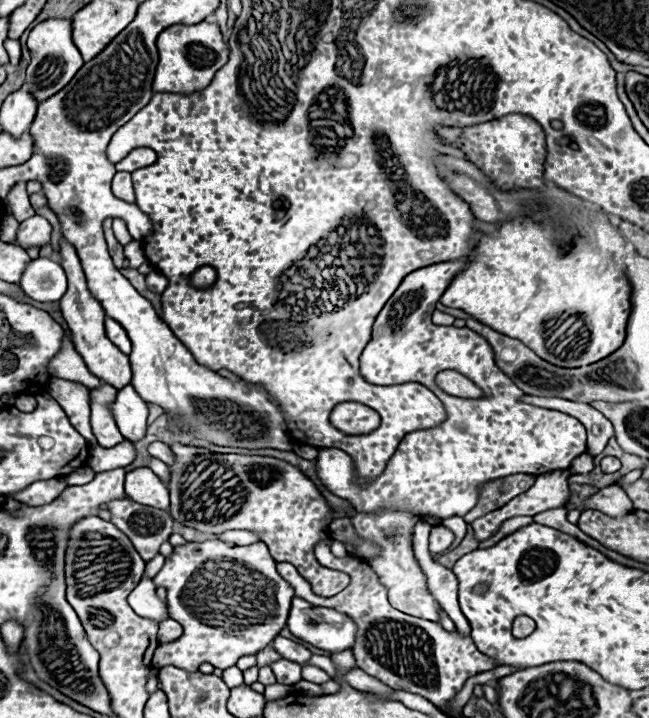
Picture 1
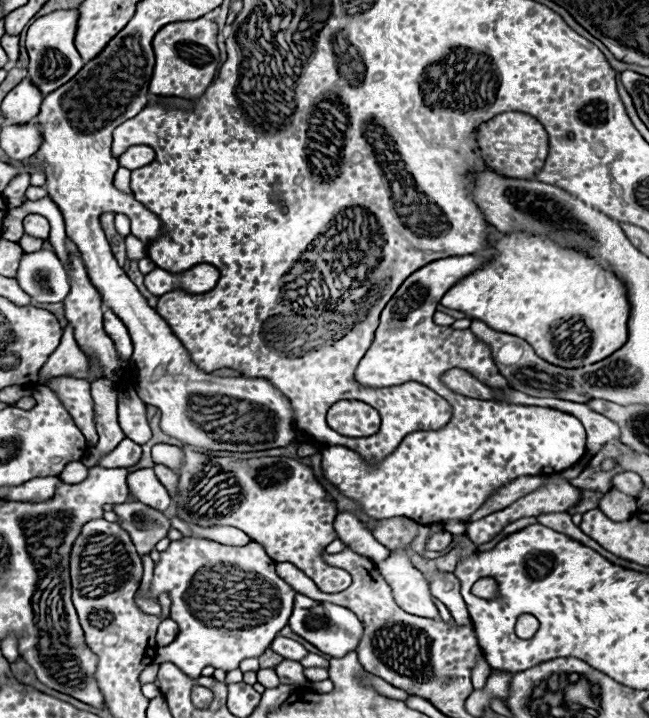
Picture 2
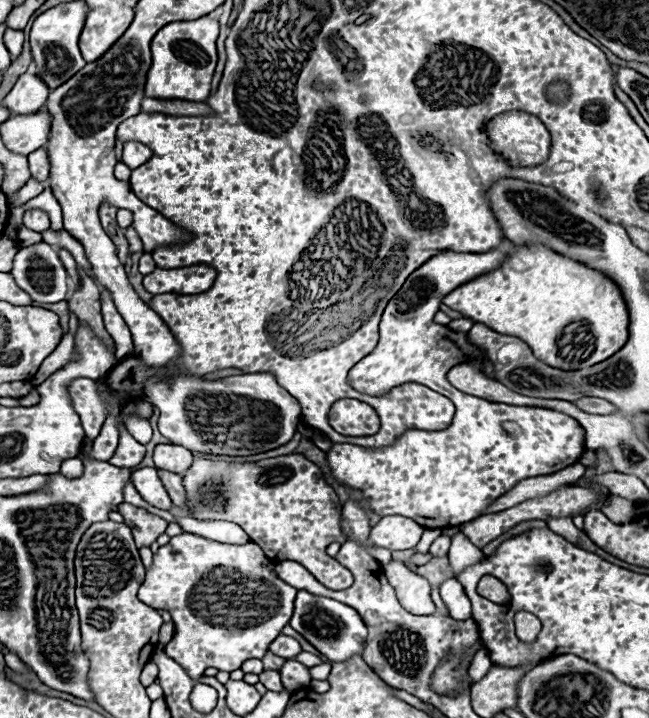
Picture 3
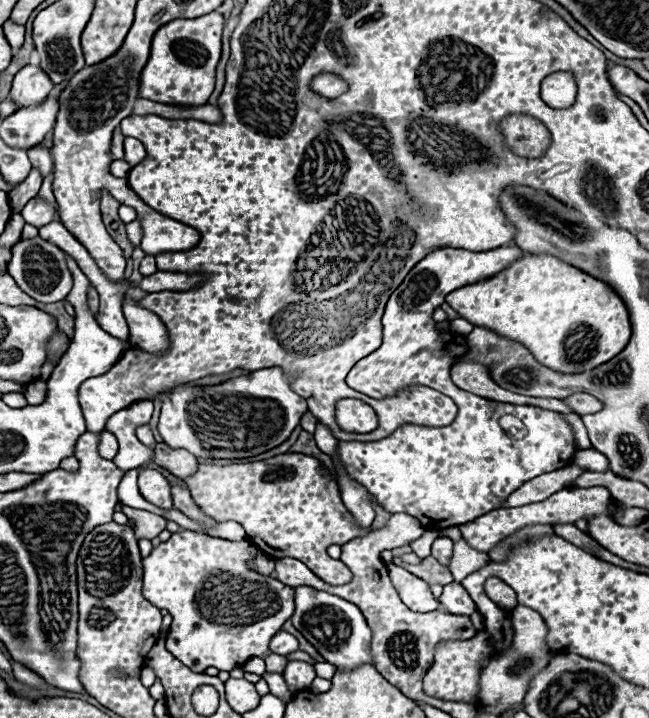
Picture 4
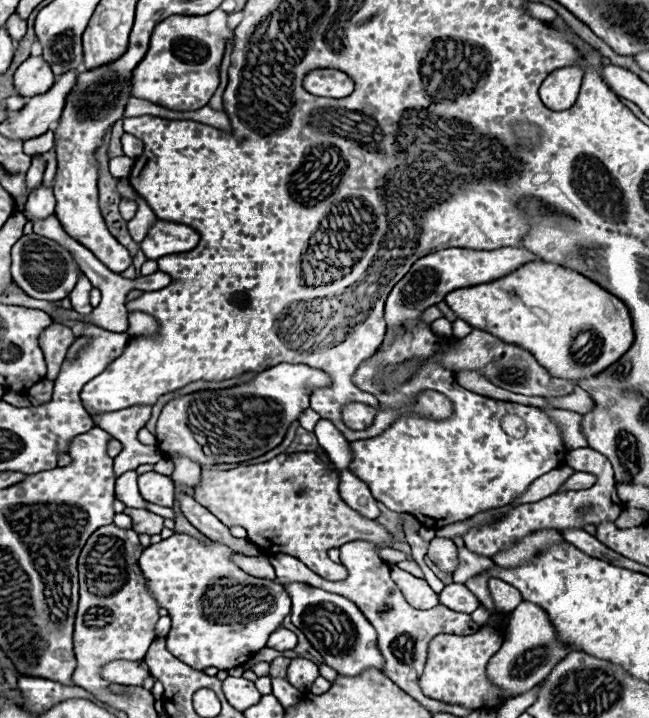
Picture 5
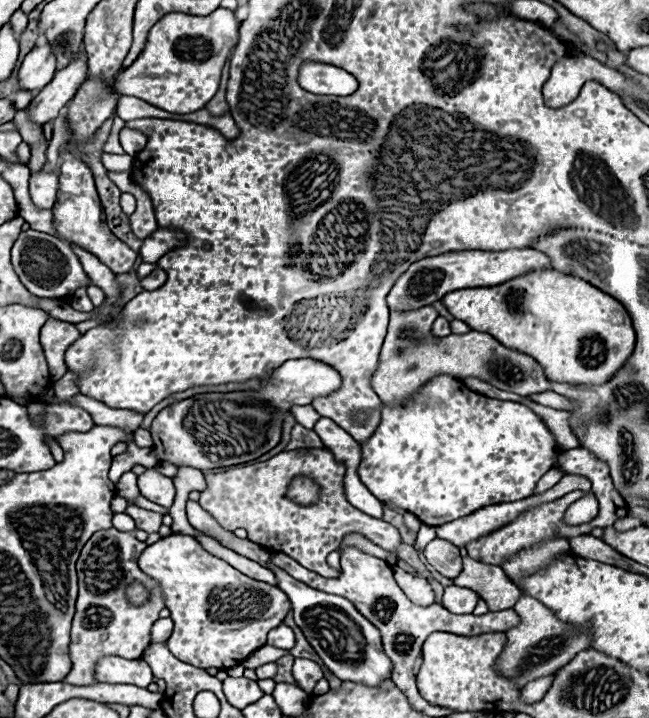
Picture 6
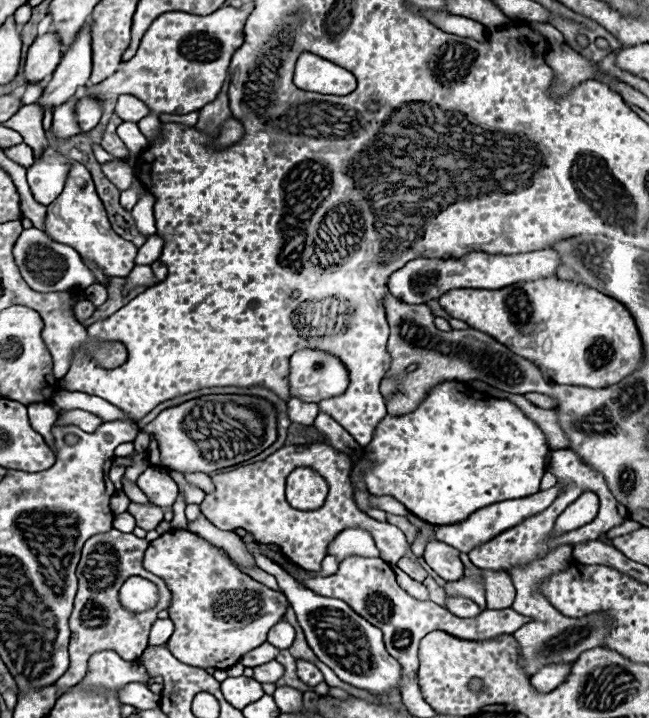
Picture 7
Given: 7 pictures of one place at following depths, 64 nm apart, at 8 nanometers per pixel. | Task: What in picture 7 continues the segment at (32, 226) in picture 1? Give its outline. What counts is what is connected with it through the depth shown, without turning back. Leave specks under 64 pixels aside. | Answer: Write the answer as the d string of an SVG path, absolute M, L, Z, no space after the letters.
M46 150L40 160L28 168L28 184L34 198L48 206L62 192L68 174L68 160L54 150Z

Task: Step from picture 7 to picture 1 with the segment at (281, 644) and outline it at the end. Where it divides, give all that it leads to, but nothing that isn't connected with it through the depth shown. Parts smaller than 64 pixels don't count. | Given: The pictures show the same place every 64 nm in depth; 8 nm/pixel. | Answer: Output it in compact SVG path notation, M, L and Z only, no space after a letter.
M276 636L272 640L272 646L274 646L276 652L282 654L282 658L292 660L292 662L298 662L298 664L306 664L310 660L310 656L312 656L312 652L308 648L296 644L296 642L288 640L288 638L282 638L282 636Z

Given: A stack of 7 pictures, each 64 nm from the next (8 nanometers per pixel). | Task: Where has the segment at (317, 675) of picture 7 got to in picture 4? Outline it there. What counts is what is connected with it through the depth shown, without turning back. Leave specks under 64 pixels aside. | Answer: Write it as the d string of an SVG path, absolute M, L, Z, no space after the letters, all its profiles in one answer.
M292 660L286 664L286 670L282 672L286 684L290 690L304 690L304 688L310 688L312 680L316 678L316 672L314 672L314 666L312 664L306 664L306 662L298 662L298 660Z

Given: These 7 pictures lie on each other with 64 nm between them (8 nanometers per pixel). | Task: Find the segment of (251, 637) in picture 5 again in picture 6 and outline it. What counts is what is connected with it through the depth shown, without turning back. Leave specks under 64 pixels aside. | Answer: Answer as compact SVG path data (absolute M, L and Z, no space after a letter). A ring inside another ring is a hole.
M170 534L166 538L160 538L156 544L148 546L142 552L142 556L138 558L138 564L142 572L146 572L150 578L154 578L160 584L164 592L166 608L170 610L170 618L174 620L174 630L172 630L172 636L166 640L166 646L178 660L192 664L196 668L226 670L226 668L238 666L248 658L248 654L252 654L254 650L266 644L266 634L274 630L274 626L280 626L286 614L290 612L290 600L278 586L244 576L242 572L232 568L228 562L204 550L198 544L198 540L194 540L192 536ZM214 588L248 590L248 592L212 592Z

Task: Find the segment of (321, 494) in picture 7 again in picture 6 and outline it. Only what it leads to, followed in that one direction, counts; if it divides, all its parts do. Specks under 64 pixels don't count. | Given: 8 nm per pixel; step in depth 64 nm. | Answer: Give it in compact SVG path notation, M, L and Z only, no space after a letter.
M296 478L292 484L290 484L290 498L294 502L300 502L300 504L310 504L310 502L316 502L316 496L318 496L320 488L318 484L314 484L312 480L308 478Z

